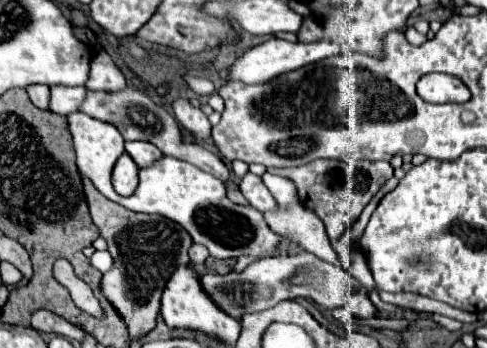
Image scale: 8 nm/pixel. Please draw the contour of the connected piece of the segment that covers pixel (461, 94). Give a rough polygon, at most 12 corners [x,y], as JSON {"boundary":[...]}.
{"boundary":[[427,73],[417,93],[427,103],[465,103],[471,93],[453,75]]}

